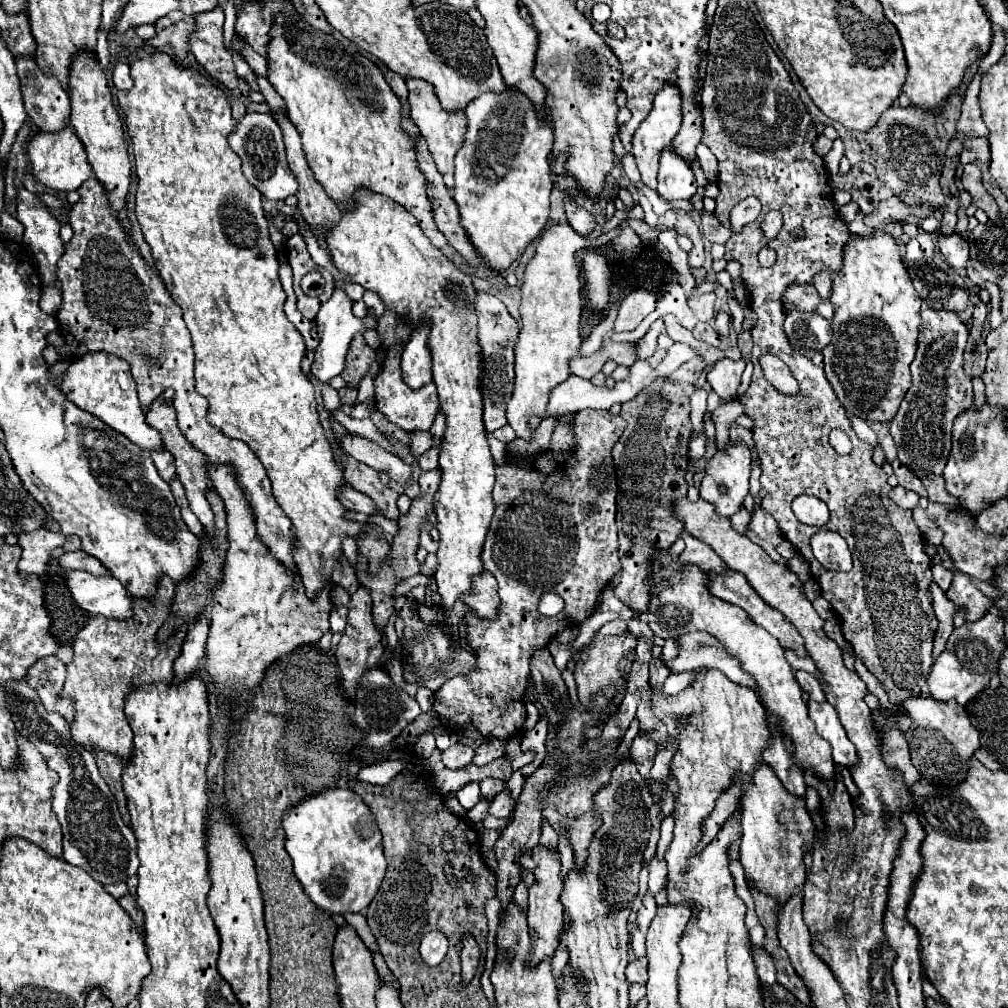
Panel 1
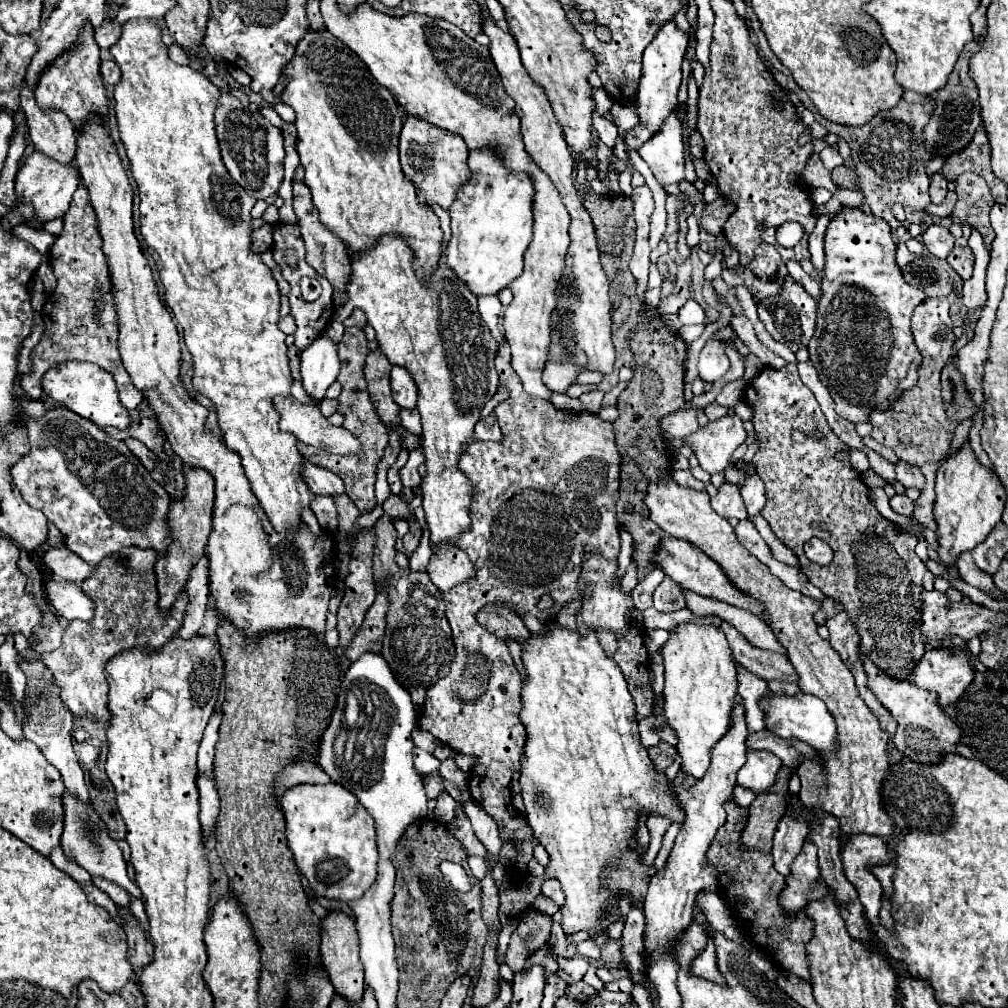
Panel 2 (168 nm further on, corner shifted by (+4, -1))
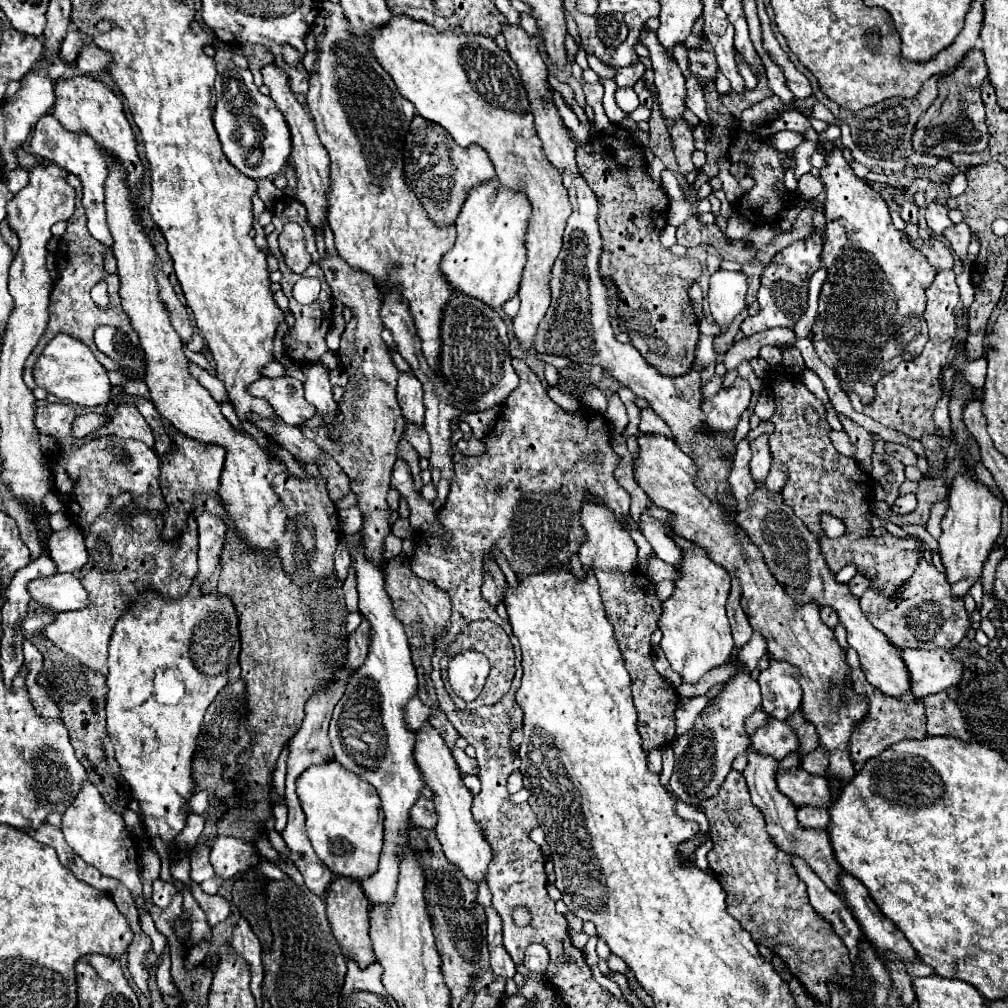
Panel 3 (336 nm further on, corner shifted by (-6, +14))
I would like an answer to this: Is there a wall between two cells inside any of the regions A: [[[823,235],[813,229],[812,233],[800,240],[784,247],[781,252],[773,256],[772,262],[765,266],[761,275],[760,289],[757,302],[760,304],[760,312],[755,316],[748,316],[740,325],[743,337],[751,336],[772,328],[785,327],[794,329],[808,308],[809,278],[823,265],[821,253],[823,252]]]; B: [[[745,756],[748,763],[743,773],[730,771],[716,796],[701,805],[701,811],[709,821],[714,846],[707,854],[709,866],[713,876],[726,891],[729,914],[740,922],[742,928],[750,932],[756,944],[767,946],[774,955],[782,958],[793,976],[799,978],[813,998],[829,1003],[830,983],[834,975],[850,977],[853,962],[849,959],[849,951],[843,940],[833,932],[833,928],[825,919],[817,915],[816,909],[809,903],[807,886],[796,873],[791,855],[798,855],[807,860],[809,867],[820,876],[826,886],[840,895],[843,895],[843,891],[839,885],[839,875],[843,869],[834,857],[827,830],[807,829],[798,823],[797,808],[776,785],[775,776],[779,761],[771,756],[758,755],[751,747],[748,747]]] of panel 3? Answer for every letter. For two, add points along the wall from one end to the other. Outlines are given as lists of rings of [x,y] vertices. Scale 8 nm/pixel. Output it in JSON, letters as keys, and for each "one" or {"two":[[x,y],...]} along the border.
{"A":"one","B":{"two":[[743,773],[750,800],[763,816],[765,830],[773,841],[790,855]]}}

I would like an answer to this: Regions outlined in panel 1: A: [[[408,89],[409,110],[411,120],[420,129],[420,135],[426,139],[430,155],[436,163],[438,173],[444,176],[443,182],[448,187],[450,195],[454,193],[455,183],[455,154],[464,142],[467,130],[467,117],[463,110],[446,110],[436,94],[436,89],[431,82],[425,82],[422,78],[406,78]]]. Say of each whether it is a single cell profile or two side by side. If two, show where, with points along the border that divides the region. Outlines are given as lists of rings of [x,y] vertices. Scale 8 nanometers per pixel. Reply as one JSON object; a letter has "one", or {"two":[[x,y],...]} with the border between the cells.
{"A":"one"}

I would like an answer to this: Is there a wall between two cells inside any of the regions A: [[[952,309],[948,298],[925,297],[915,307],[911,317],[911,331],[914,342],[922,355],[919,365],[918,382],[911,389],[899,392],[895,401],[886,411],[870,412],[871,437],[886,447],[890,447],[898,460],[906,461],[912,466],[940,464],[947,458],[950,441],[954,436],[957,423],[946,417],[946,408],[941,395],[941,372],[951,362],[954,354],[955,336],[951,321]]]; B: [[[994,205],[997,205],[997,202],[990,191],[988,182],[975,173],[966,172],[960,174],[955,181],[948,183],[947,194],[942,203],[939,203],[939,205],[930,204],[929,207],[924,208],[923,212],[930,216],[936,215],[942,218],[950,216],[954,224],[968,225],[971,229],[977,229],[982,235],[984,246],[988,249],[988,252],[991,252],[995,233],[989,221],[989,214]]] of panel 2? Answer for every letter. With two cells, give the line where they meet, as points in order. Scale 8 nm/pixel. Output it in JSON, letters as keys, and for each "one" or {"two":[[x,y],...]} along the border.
{"A":"one","B":{"two":[[955,181],[954,192],[956,201],[950,211],[950,215]]}}

